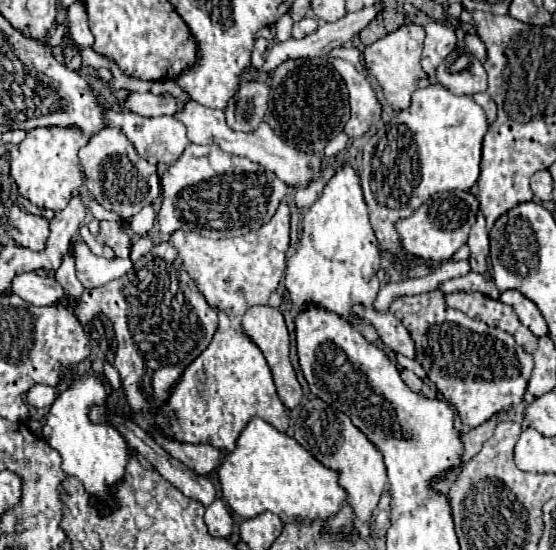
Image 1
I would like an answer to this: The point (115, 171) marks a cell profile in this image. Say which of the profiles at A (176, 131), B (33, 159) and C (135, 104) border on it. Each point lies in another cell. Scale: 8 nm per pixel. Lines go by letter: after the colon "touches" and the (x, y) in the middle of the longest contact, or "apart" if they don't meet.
A: touches (132, 145)
B: touches (79, 162)
C: apart

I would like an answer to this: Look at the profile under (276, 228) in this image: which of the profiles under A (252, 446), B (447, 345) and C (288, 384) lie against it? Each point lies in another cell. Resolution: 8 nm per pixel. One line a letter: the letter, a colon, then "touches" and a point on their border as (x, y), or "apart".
A: touches (247, 424)
B: apart
C: touches (263, 355)

